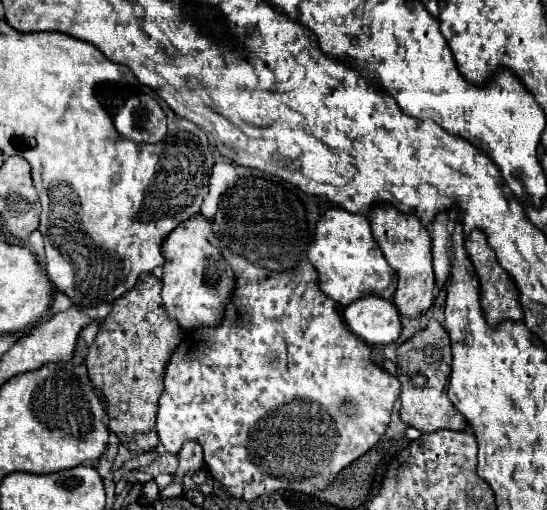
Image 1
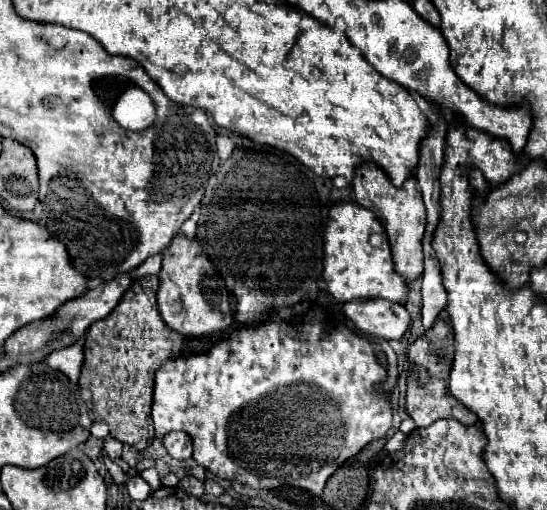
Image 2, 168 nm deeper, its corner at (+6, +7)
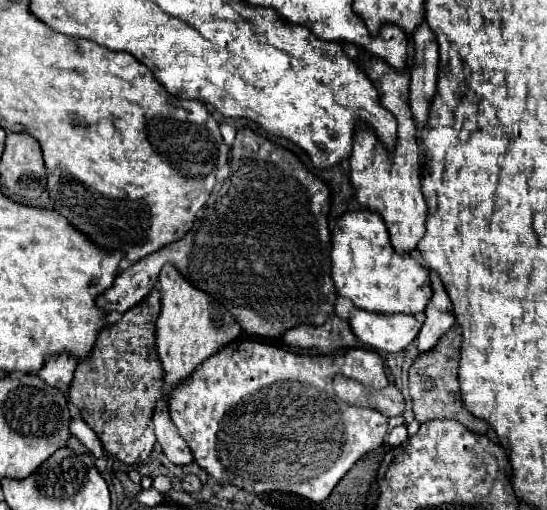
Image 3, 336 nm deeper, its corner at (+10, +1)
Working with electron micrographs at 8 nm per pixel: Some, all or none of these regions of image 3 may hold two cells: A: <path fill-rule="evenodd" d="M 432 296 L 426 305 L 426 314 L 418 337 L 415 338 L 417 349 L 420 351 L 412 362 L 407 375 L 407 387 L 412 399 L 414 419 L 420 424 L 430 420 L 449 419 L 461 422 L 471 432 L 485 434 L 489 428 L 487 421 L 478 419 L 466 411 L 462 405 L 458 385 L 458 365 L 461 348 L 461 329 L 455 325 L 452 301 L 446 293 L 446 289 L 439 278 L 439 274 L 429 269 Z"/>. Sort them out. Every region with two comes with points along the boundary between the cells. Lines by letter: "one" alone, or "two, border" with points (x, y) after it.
A: two, border (454, 324), (431, 348), (420, 353)

